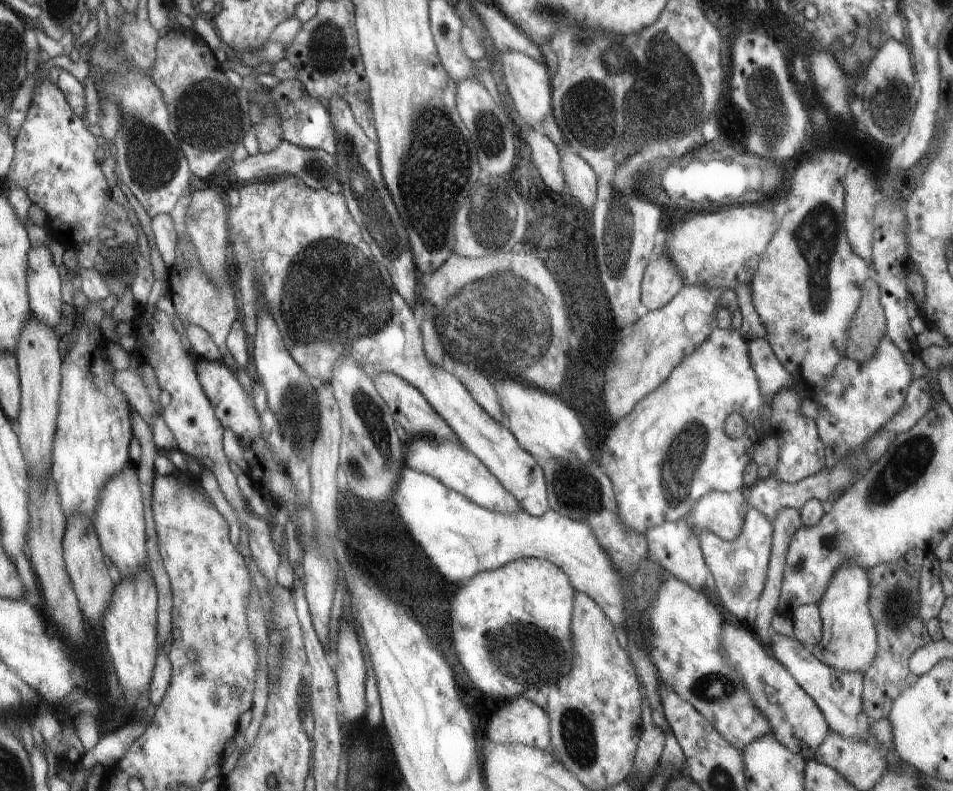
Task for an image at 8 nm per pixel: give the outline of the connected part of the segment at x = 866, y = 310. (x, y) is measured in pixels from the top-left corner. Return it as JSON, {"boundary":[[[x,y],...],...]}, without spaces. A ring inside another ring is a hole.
{"boundary":[[[869,278],[863,282],[863,298],[851,324],[851,338],[845,356],[859,364],[869,362],[877,354],[877,348],[887,332],[887,318],[881,304],[879,284],[881,282],[873,282]]]}

